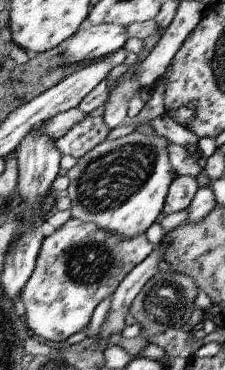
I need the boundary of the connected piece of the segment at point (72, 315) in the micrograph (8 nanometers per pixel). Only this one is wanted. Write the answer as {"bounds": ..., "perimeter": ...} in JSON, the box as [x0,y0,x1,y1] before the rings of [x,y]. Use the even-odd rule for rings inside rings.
{"bounds":[20,222,157,342],"perimeter":[[[71,222],[63,225],[54,234],[43,239],[35,268],[21,290],[20,300],[25,306],[25,325],[33,336],[45,338],[47,342],[67,341],[69,336],[77,334],[87,326],[97,304],[113,296],[119,283],[155,248],[157,245],[149,242],[145,233],[132,239],[124,239],[96,227],[93,223]]]}

